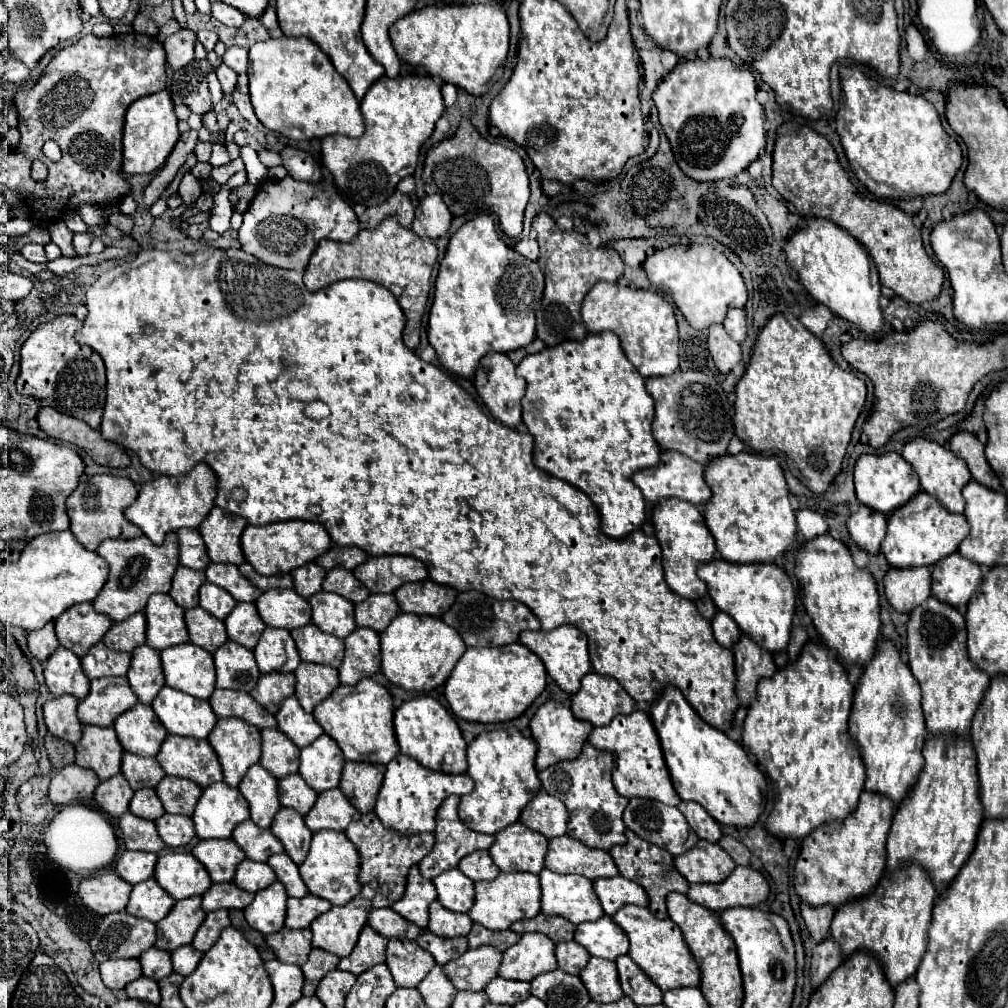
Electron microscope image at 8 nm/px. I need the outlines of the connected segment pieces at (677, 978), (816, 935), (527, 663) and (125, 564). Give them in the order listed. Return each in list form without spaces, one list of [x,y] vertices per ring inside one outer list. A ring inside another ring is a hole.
[[[626,905],[612,917],[630,937],[630,957],[640,965],[642,971],[662,989],[678,989],[678,987],[698,987],[700,985],[700,969],[694,961],[682,931],[670,919],[656,919],[648,907]]]
[[[808,903],[800,905],[802,909],[802,917],[806,921],[806,927],[812,935],[812,939],[816,943],[820,943],[820,939],[826,939],[830,935],[830,923],[834,917],[834,907],[812,907]]]
[[[510,643],[506,647],[494,647],[494,649],[466,649],[466,653],[460,657],[460,663],[454,667],[452,675],[446,681],[444,695],[454,711],[456,717],[474,721],[474,723],[502,723],[520,717],[532,701],[544,691],[546,687],[546,669],[538,655],[534,655],[526,645],[522,643]]]
[[[176,533],[166,535],[166,543],[162,545],[154,545],[146,535],[126,541],[124,539],[102,541],[102,545],[98,547],[98,555],[108,561],[110,577],[108,583],[98,593],[98,597],[94,599],[94,609],[106,613],[114,621],[124,621],[132,613],[144,611],[150,595],[168,593],[172,587],[172,575],[180,565]]]

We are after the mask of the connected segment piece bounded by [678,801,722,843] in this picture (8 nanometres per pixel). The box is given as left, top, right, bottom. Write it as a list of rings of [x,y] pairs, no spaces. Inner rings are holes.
[[[682,801],[678,805],[678,809],[682,811],[682,815],[686,817],[688,825],[694,829],[694,833],[700,839],[706,839],[710,843],[718,843],[718,839],[722,837],[720,825],[706,813],[706,809],[702,805],[692,803],[692,801]]]

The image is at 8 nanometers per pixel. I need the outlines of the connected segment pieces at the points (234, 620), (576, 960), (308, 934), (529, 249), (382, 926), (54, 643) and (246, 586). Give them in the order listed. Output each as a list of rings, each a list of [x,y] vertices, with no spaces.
[[[238,603],[224,619],[224,623],[228,629],[228,637],[244,645],[246,649],[254,649],[262,631],[266,629],[254,603]]]
[[[564,941],[564,943],[556,945],[556,959],[558,959],[558,967],[562,971],[566,971],[570,975],[578,975],[586,967],[590,953],[576,941]]]
[[[280,929],[266,937],[266,943],[272,947],[280,961],[302,965],[306,963],[312,951],[312,931],[310,929]]]
[[[532,237],[520,239],[520,241],[514,245],[514,249],[516,249],[520,255],[524,255],[524,257],[528,257],[528,259],[532,259],[532,261],[538,259],[538,241],[532,239]]]
[[[372,909],[370,915],[368,915],[368,925],[388,939],[390,937],[416,939],[418,935],[424,933],[424,929],[420,929],[418,925],[402,919],[402,915],[398,915],[392,909]]]
[[[52,621],[46,623],[42,629],[28,633],[28,649],[42,663],[54,653],[54,649],[58,649],[58,639],[56,639],[56,633],[54,633]]]
[[[212,563],[206,569],[206,579],[226,589],[236,601],[256,601],[258,595],[262,595],[262,591],[252,585],[234,563]]]

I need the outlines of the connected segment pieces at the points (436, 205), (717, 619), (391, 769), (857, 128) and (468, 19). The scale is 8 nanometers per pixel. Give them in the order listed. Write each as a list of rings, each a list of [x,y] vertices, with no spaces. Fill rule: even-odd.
[[[426,195],[416,209],[416,219],[412,223],[412,231],[420,237],[438,239],[448,233],[452,221],[452,213],[442,203],[440,195]]]
[[[718,611],[712,617],[712,633],[714,633],[716,641],[722,647],[728,647],[728,649],[732,649],[734,643],[738,641],[738,637],[740,637],[740,629],[738,629],[736,621],[730,615],[722,613],[722,611]]]
[[[400,753],[386,765],[386,777],[384,777],[382,789],[378,793],[374,811],[380,817],[384,827],[396,829],[402,835],[434,831],[436,829],[436,811],[442,805],[442,801],[448,795],[466,795],[472,789],[474,789],[474,781],[468,773],[450,775],[450,773],[432,771],[432,769],[420,765],[416,759]]]
[[[854,65],[840,67],[840,111],[836,131],[858,179],[880,199],[912,199],[944,193],[962,165],[962,149],[952,139],[930,101],[896,91],[866,77]]]
[[[428,5],[398,19],[398,23],[390,27],[390,39],[400,59],[414,67],[424,67],[432,77],[442,79],[442,83],[452,83],[472,95],[482,95],[506,63],[510,25],[504,9],[498,5]]]

